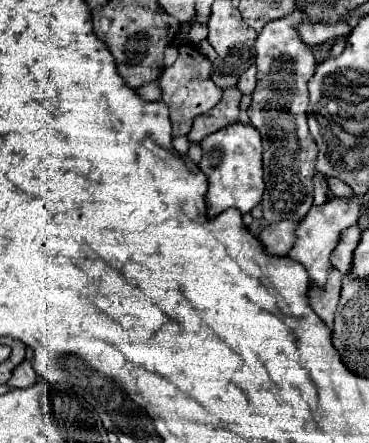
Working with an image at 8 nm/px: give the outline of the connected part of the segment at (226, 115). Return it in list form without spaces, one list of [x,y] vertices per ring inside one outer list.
[[[237,87],[225,89],[221,101],[211,111],[207,111],[205,115],[199,115],[193,121],[193,129],[187,135],[189,141],[199,145],[199,141],[203,137],[207,137],[207,135],[223,129],[225,125],[235,123],[237,117],[239,117],[239,99],[241,99],[241,93],[239,93]]]

